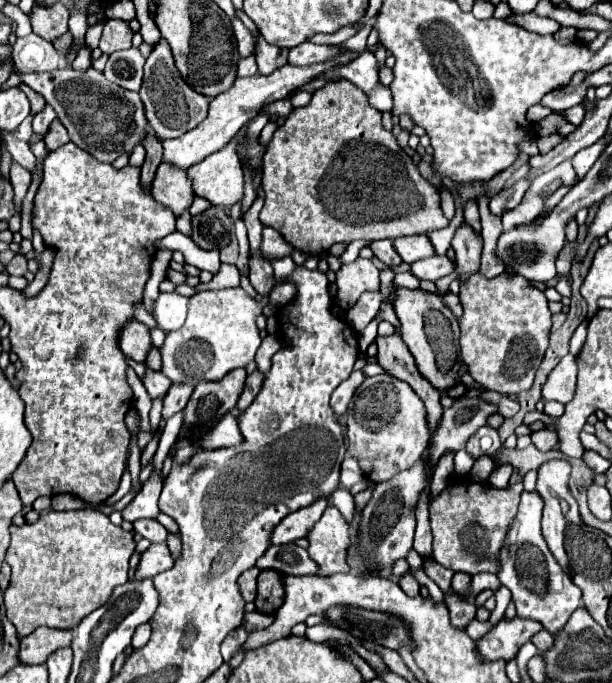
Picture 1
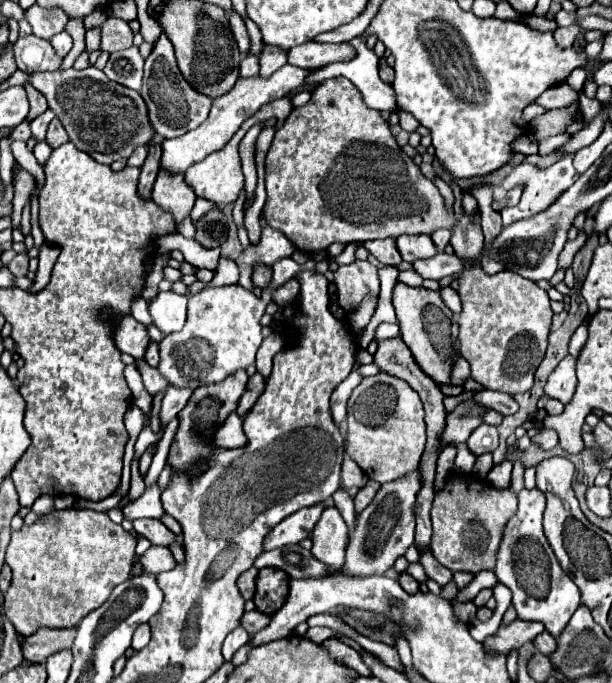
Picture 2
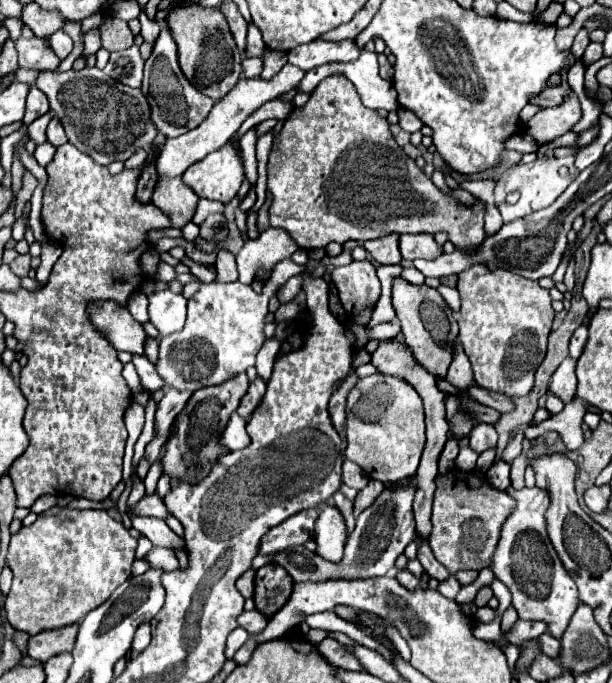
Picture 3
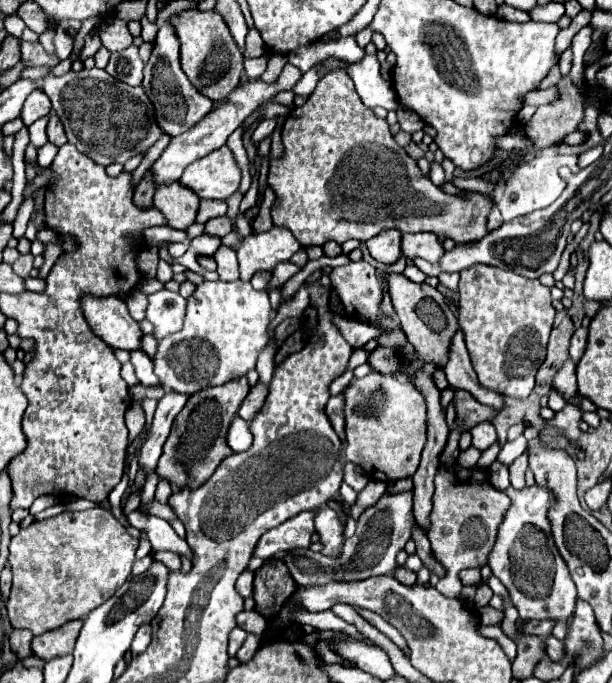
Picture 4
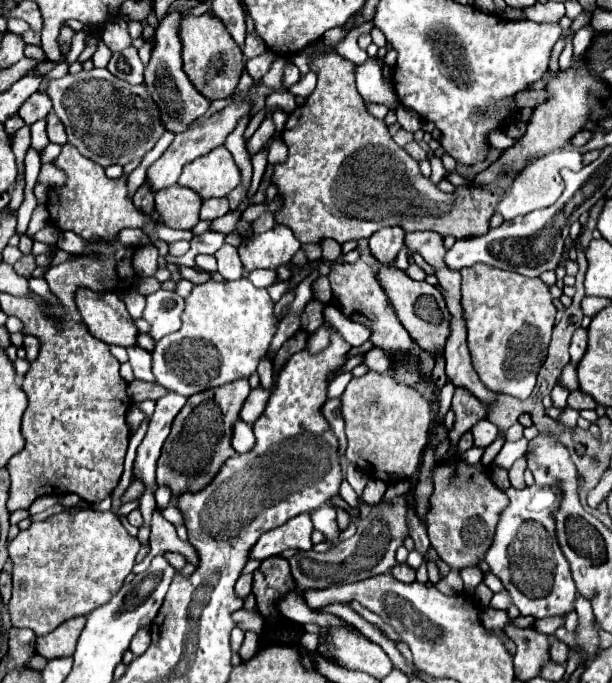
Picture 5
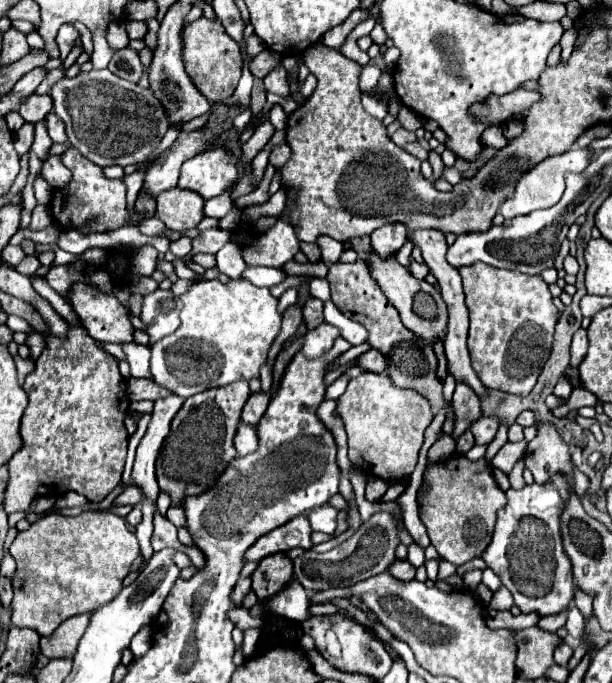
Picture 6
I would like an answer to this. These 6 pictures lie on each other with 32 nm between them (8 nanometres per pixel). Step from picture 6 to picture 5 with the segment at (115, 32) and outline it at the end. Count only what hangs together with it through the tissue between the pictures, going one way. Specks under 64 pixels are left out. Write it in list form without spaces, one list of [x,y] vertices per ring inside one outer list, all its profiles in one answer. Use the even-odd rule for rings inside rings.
[[[122,18],[108,20],[108,24],[104,24],[104,32],[100,32],[100,36],[104,36],[104,44],[112,52],[124,50],[132,44],[132,38],[130,38],[128,28],[126,28],[126,20],[122,20]]]

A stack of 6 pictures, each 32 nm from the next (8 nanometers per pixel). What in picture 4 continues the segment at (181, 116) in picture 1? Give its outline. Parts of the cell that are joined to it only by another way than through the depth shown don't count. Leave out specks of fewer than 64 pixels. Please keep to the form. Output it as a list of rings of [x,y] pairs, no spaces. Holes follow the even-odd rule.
[[[168,22],[160,26],[160,32],[154,42],[154,50],[150,60],[144,66],[144,92],[148,92],[148,98],[152,100],[156,108],[156,122],[160,124],[160,130],[168,136],[178,136],[192,126],[196,126],[210,110],[212,110],[212,100],[202,96],[186,78],[186,74],[180,68],[180,44],[176,40],[174,28]]]

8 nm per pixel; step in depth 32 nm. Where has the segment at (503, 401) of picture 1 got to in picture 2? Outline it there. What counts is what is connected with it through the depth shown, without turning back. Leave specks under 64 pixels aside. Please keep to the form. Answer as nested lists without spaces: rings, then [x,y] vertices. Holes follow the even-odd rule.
[[[480,390],[480,392],[476,392],[474,398],[478,402],[482,402],[482,404],[488,404],[496,412],[500,412],[502,416],[514,414],[518,410],[516,400],[512,396],[508,396],[508,394],[500,394],[500,392],[492,392],[492,390]]]

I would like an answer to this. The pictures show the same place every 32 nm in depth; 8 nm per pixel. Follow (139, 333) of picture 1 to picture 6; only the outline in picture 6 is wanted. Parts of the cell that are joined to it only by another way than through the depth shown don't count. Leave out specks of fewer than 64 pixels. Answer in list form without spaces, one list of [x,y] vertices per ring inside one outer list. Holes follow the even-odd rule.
[[[76,284],[70,290],[70,302],[92,338],[114,344],[128,344],[134,340],[134,326],[128,320],[128,310],[114,294]]]

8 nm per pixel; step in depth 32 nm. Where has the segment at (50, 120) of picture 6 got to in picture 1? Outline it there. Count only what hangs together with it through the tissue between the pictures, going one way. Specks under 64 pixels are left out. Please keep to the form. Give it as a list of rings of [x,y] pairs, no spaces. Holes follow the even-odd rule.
[[[56,118],[56,120],[50,124],[50,130],[48,130],[46,136],[44,136],[44,144],[46,144],[48,152],[52,152],[52,150],[56,150],[56,148],[60,148],[60,146],[64,146],[64,144],[68,144],[68,142],[70,142],[70,136],[68,136],[64,124],[60,124],[60,120]]]

